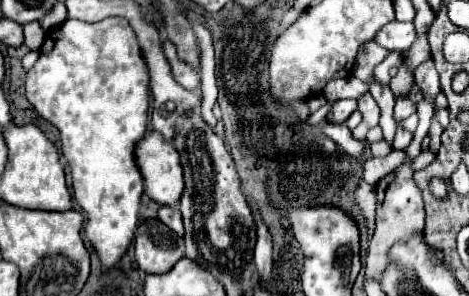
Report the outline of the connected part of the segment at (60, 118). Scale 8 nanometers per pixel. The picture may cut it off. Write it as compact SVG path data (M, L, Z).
M111 16L93 24L67 18L61 26L47 32L47 38L39 50L39 60L27 70L25 96L41 118L51 122L61 132L61 150L69 162L73 176L73 194L83 208L87 224L85 236L95 246L101 264L113 268L127 252L139 218L139 198L143 194L143 178L137 170L133 150L147 132L149 110L149 74L141 56L139 42L129 22L119 16Z

